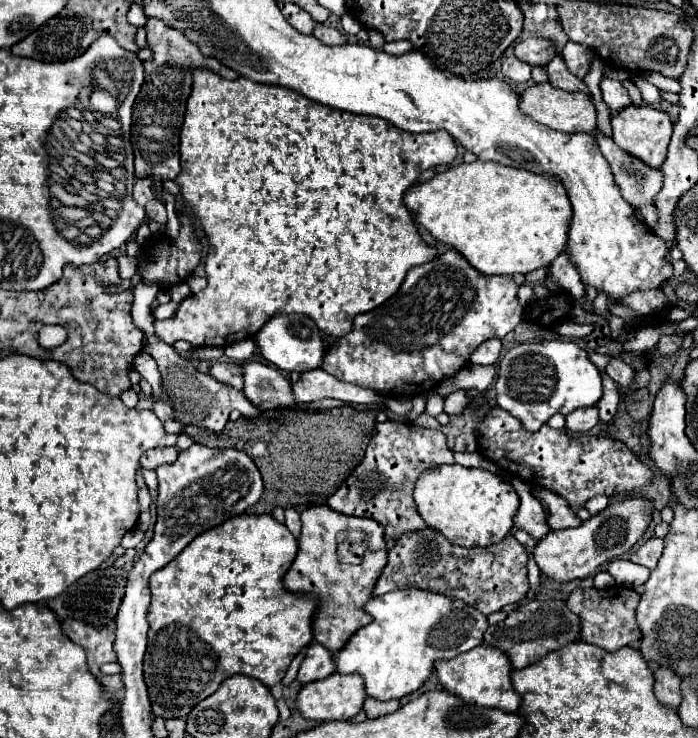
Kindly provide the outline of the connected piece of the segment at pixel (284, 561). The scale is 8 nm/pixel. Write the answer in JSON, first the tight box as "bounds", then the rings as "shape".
{"bounds":[144,515,316,719],"shape":[[[236,515],[228,521],[224,521],[222,525],[216,525],[208,531],[204,531],[200,537],[196,537],[182,553],[180,557],[176,557],[176,561],[170,561],[164,569],[160,569],[158,573],[154,573],[150,577],[150,591],[152,591],[152,603],[148,609],[148,623],[150,623],[150,631],[148,631],[148,649],[144,655],[144,681],[148,685],[148,695],[150,695],[150,703],[152,703],[152,713],[156,717],[162,719],[174,719],[174,717],[186,717],[194,705],[198,705],[202,699],[210,697],[218,685],[240,673],[240,675],[248,675],[254,677],[258,681],[262,681],[266,687],[272,687],[276,683],[282,681],[282,677],[286,675],[288,665],[292,663],[292,659],[296,657],[296,653],[308,645],[312,641],[312,615],[316,611],[316,599],[308,597],[308,595],[298,595],[298,593],[288,593],[282,585],[282,579],[288,571],[288,565],[292,565],[294,557],[296,557],[296,549],[298,543],[294,539],[294,535],[288,531],[288,527],[284,523],[278,523],[272,515]]]}

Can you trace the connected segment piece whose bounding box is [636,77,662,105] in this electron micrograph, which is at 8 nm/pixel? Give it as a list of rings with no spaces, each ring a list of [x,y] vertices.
[[[636,77],[636,87],[640,89],[640,93],[642,93],[642,99],[644,99],[648,105],[654,105],[654,103],[660,103],[660,101],[662,101],[662,97],[660,97],[660,91],[658,91],[654,85],[650,85],[646,79],[642,79],[642,77]]]

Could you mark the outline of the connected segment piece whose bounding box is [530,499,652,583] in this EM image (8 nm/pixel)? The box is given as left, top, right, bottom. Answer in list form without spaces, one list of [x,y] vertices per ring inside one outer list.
[[[612,499],[610,505],[598,513],[596,517],[584,521],[580,527],[574,529],[560,529],[550,531],[544,539],[540,539],[532,549],[530,555],[536,559],[542,575],[556,583],[566,583],[572,579],[584,579],[592,575],[600,565],[614,561],[622,553],[630,551],[632,545],[642,537],[650,523],[652,505],[644,499]]]

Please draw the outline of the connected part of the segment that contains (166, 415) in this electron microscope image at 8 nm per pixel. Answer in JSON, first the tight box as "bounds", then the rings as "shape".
{"bounds":[154,401,174,421],"shape":[[[156,401],[154,403],[154,413],[160,417],[160,421],[172,421],[174,419],[174,407],[166,401]]]}

